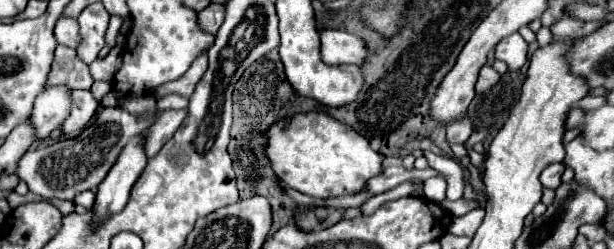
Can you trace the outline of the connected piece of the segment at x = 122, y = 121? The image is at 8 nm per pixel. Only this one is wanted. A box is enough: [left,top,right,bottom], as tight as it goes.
[16,94,188,202]

